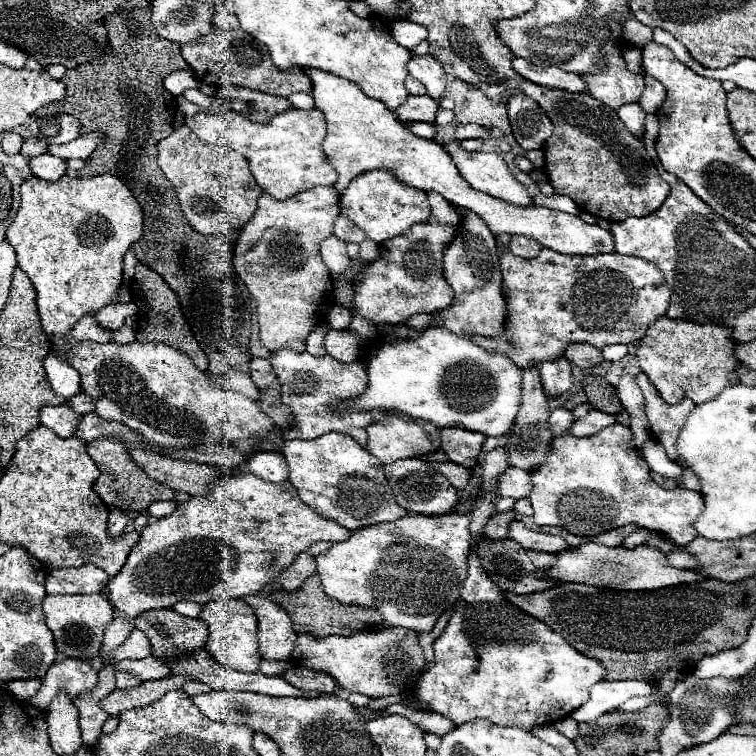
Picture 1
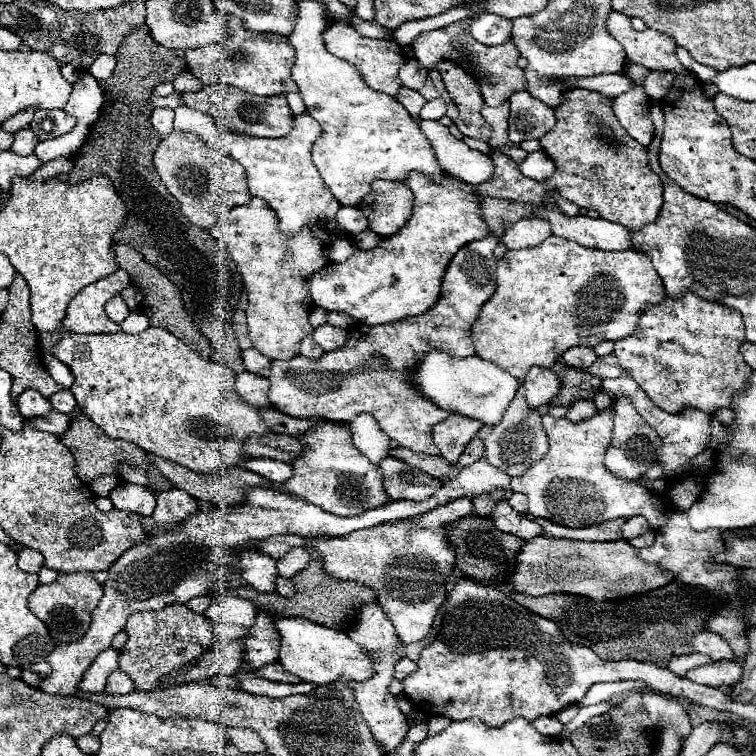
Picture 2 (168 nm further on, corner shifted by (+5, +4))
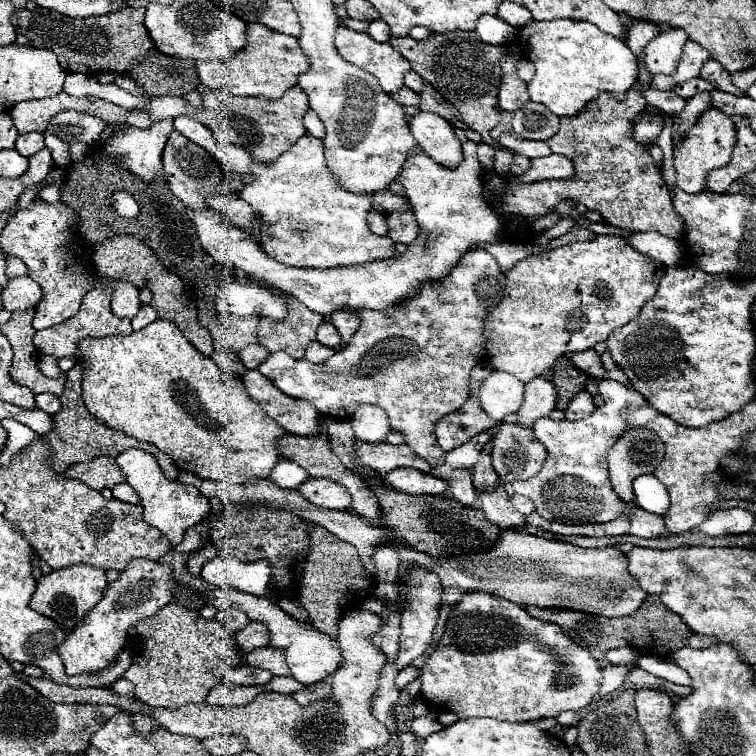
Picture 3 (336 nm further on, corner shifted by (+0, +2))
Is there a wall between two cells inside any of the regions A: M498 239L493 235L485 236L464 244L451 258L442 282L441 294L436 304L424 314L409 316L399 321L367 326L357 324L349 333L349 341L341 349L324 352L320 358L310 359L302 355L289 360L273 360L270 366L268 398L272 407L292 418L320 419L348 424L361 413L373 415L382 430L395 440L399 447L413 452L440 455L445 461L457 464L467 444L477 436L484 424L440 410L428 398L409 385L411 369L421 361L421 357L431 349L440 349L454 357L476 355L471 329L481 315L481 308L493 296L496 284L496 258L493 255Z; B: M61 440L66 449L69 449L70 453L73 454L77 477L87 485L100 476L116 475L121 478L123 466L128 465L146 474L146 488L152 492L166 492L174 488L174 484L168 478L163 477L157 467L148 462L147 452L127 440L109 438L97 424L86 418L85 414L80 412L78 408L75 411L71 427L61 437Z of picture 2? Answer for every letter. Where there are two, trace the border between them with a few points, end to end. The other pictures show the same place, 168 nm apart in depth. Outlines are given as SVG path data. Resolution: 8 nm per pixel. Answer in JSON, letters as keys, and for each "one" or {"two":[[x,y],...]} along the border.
{"A":{"two":[[450,415],[432,429],[432,440],[440,454]]},"B":"one"}

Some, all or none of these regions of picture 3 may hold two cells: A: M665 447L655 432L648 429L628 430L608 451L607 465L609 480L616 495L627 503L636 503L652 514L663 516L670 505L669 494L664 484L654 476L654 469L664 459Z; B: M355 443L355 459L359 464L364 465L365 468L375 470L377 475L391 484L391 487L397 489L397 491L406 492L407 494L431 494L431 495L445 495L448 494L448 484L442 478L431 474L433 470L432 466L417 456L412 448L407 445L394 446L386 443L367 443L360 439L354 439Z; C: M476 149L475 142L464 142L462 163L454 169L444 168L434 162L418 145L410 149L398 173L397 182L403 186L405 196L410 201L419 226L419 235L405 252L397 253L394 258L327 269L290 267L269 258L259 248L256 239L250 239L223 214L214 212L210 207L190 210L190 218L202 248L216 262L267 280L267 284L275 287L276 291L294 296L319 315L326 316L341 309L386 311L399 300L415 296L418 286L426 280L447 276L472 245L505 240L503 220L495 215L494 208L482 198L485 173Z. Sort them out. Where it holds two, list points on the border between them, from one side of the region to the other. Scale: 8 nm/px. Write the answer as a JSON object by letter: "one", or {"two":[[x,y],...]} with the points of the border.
{"A":{"two":[[653,473],[642,473],[632,482],[634,501]]},"B":{"two":[[430,473],[413,467],[396,467],[387,473],[379,475]]},"C":"one"}

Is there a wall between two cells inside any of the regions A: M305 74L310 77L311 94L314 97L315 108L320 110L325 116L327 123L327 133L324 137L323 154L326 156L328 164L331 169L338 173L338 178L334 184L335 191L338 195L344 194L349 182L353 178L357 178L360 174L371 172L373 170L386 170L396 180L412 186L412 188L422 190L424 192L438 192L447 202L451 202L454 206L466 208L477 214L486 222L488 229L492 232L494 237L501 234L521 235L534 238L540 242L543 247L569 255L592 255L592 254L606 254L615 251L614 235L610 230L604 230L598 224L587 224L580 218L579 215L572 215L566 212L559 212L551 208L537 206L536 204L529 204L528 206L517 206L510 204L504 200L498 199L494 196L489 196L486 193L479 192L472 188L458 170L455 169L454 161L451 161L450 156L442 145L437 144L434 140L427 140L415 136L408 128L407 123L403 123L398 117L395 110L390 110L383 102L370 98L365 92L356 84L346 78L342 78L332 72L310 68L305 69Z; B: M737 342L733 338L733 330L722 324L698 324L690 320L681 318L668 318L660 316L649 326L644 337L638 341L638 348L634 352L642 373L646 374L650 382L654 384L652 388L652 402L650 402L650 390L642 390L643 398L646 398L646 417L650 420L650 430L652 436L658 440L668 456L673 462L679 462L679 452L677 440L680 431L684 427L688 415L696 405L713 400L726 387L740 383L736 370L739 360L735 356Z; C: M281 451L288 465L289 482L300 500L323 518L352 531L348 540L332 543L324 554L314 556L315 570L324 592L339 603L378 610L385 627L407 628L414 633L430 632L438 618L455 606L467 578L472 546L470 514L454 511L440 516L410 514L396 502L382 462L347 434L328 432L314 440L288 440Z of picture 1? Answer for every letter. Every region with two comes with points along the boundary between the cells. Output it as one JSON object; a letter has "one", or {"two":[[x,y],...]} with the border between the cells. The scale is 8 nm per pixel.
{"A":"one","B":{"two":[[654,388],[667,404],[678,403],[684,397],[687,397],[696,404]]},"C":{"two":[[409,513],[393,521],[374,523],[352,531]]}}

